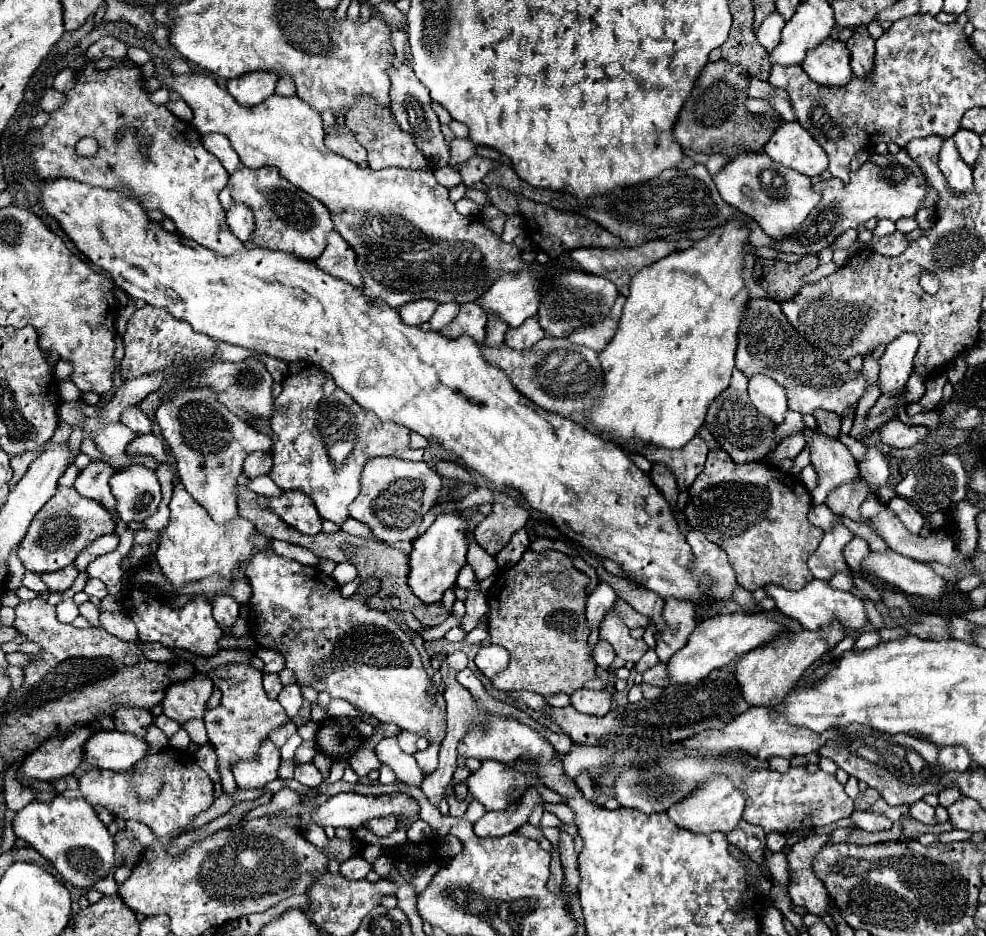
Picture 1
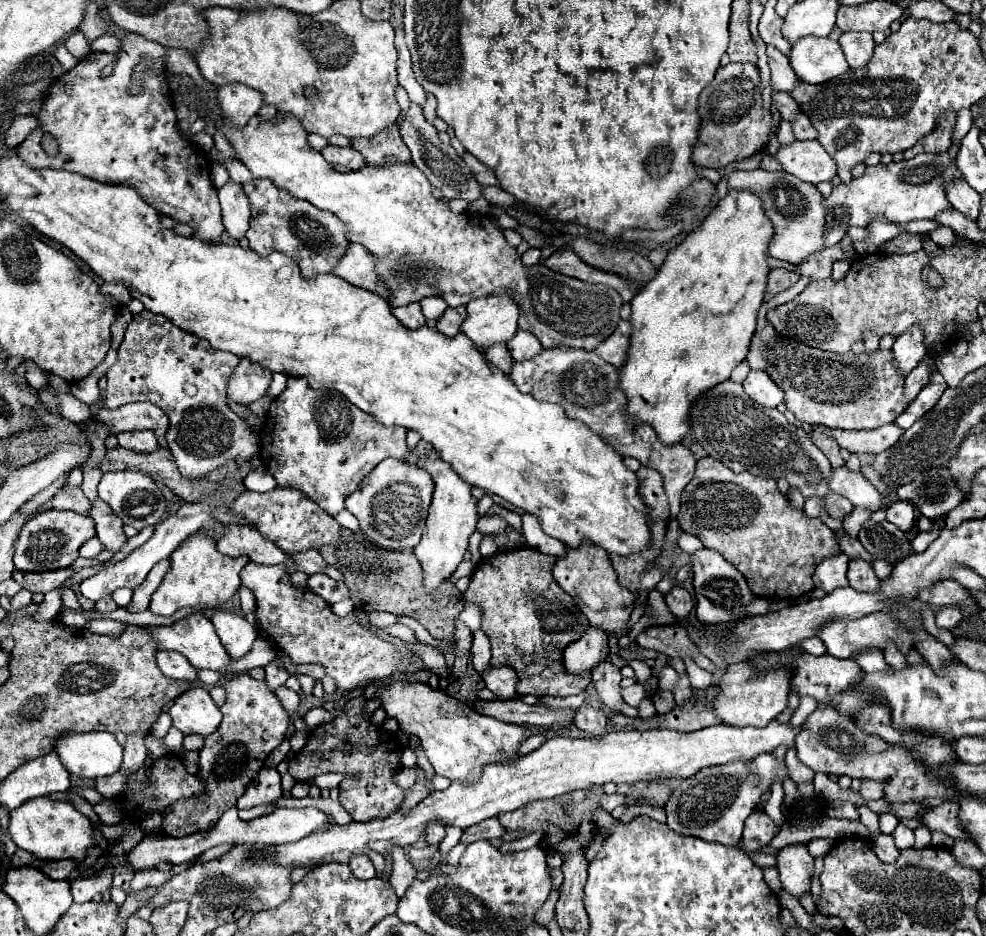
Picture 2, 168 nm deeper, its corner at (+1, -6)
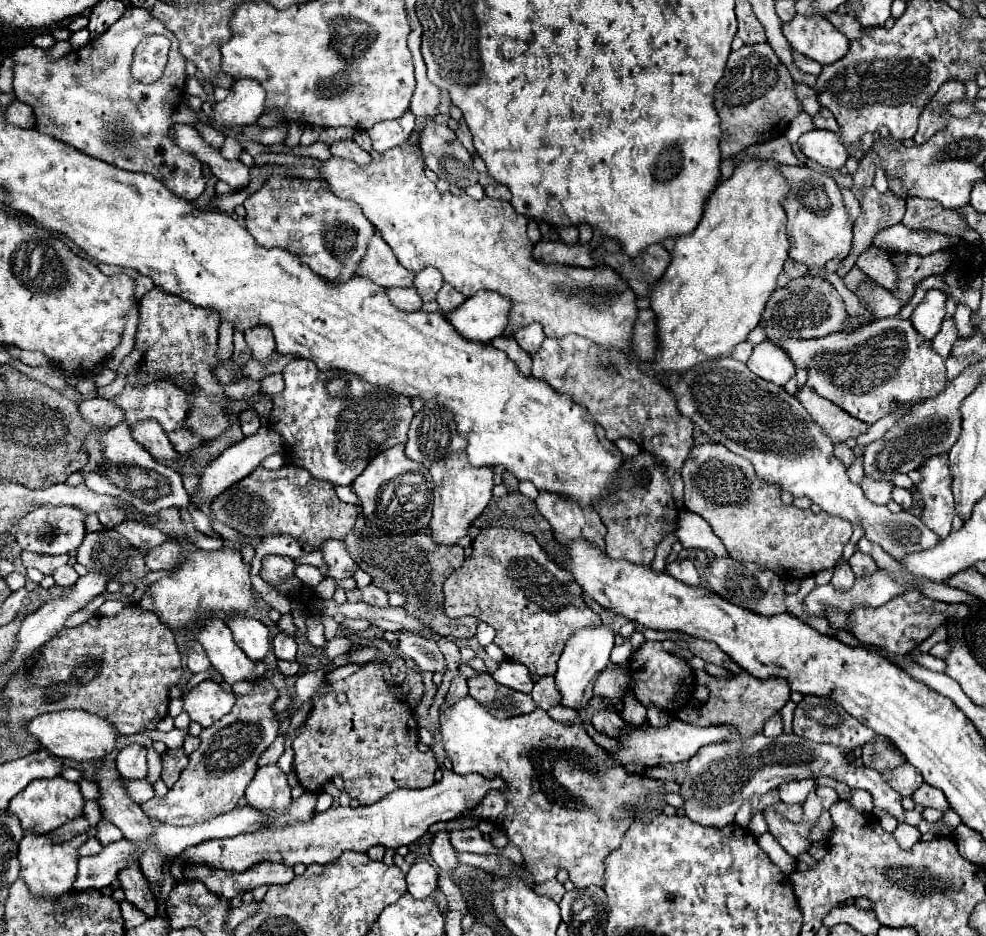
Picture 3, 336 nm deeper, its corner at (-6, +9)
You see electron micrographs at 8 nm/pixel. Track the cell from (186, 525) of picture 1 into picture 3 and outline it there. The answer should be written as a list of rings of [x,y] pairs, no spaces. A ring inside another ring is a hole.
[[[223,547],[221,551],[189,551],[183,555],[183,561],[177,565],[177,569],[169,571],[163,579],[147,587],[139,605],[147,611],[153,611],[171,629],[191,627],[203,611],[221,611],[227,615],[243,613],[253,607],[249,563],[245,563],[241,553],[231,547]]]

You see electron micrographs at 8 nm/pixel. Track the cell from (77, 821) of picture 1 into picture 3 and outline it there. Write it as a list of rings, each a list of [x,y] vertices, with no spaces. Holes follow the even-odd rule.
[[[55,777],[55,779],[31,781],[31,785],[9,803],[9,813],[15,815],[21,821],[21,827],[25,831],[33,829],[35,833],[45,835],[45,833],[61,827],[63,823],[81,817],[83,807],[85,807],[85,799],[83,799],[83,795],[79,791],[79,785],[71,783],[71,781],[63,779],[63,777]]]

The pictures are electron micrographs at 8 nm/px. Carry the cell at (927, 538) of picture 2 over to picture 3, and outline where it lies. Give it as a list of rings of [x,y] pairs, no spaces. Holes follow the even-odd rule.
[[[935,455],[921,465],[923,481],[917,485],[923,493],[923,523],[941,539],[951,533],[955,503],[951,495],[951,471],[947,455]]]

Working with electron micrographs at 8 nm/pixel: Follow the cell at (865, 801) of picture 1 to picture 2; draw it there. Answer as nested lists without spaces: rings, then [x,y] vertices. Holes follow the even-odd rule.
[[[860,780],[860,794],[866,800],[878,800],[884,798],[884,784],[876,780]]]

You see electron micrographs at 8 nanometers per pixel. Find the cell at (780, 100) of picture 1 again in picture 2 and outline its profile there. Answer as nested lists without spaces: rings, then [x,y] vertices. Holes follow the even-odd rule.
[[[800,112],[800,116],[796,116],[792,128],[794,128],[796,140],[814,140],[816,138],[816,128],[812,126],[812,122],[802,112]]]

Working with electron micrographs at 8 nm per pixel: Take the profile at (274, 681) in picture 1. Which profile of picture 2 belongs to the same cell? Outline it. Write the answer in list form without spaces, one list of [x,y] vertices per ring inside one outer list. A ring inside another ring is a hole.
[[[270,662],[266,668],[266,684],[268,684],[268,688],[270,690],[276,690],[278,686],[282,686],[286,680],[288,680],[288,672],[286,672],[286,668],[282,666],[282,664],[278,664],[278,662]]]

